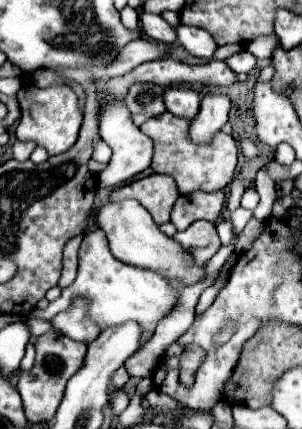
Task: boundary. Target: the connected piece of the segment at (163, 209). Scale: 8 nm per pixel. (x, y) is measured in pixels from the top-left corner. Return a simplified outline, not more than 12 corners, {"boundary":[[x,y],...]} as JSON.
{"boundary":[[171,176],[115,188],[109,198],[139,200],[155,224],[169,222],[179,190]]}

